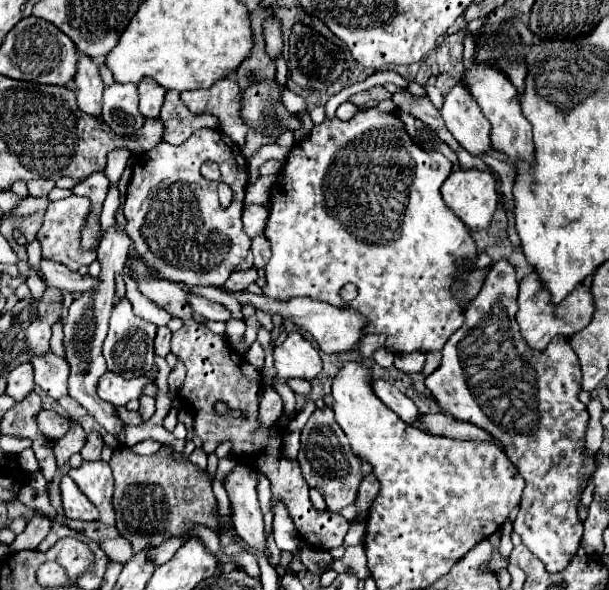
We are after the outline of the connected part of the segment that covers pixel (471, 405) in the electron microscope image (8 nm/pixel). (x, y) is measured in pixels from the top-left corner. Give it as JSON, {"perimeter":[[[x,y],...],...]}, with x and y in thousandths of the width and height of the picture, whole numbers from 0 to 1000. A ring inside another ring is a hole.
{"perimeter":[[[816,442],[793,480],[793,490],[770,514],[764,527],[764,547],[731,581],[724,595],[724,622],[698,642],[698,653],[731,700],[741,700],[754,714],[770,714],[783,724],[793,724],[829,754],[833,775],[862,812],[842,900],[856,910],[859,924],[892,951],[901,971],[915,971],[924,968],[947,941],[957,907],[957,886],[947,876],[947,853],[974,798],[974,778],[957,771],[957,741],[967,700],[947,676],[954,663],[954,622],[947,602],[941,602],[934,575],[911,571],[895,595],[875,595],[856,575],[846,541],[849,493],[852,483],[842,453],[833,442]]]}

